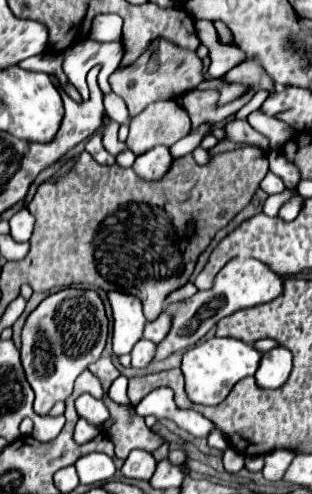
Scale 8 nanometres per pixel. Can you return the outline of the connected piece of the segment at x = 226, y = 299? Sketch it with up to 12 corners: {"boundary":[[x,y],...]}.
{"boundary":[[234,258],[212,290],[168,306],[156,360],[194,346],[224,316],[278,298],[282,278]]}

